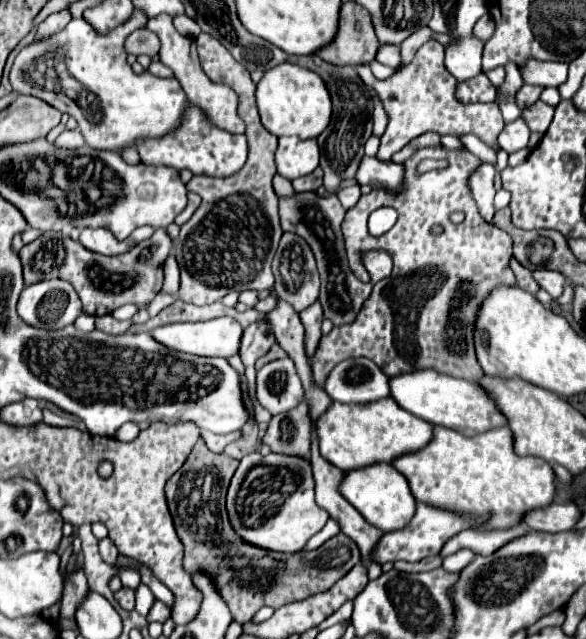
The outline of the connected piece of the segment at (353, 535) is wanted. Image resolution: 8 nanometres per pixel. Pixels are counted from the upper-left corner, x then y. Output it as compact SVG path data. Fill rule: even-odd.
M313 427L313 445L311 445L311 467L313 467L313 477L315 477L315 501L317 501L317 505L323 507L323 509L331 515L331 519L335 519L335 521L339 523L339 529L341 529L349 539L353 539L353 541L357 543L357 547L359 547L359 551L361 551L361 565L367 565L367 563L369 563L369 553L371 553L371 549L377 545L377 541L379 541L379 537L383 535L383 531L377 529L377 527L373 527L373 525L369 525L369 523L365 521L365 517L363 517L349 501L345 501L345 499L341 497L341 493L339 493L339 483L341 483L341 479L343 479L343 471L339 471L337 467L333 467L331 463L327 463L327 461L319 455L317 437L315 437L315 427Z

